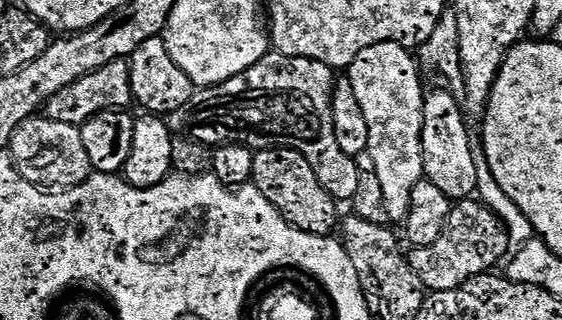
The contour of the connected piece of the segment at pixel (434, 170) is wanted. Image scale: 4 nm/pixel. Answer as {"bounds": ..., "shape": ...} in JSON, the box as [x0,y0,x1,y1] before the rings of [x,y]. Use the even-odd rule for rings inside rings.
{"bounds":[419,95,480,202],"shape":[[[425,95],[423,118],[419,155],[423,158],[425,179],[448,200],[458,202],[469,199],[479,187],[480,175],[457,100],[452,96]]]}

